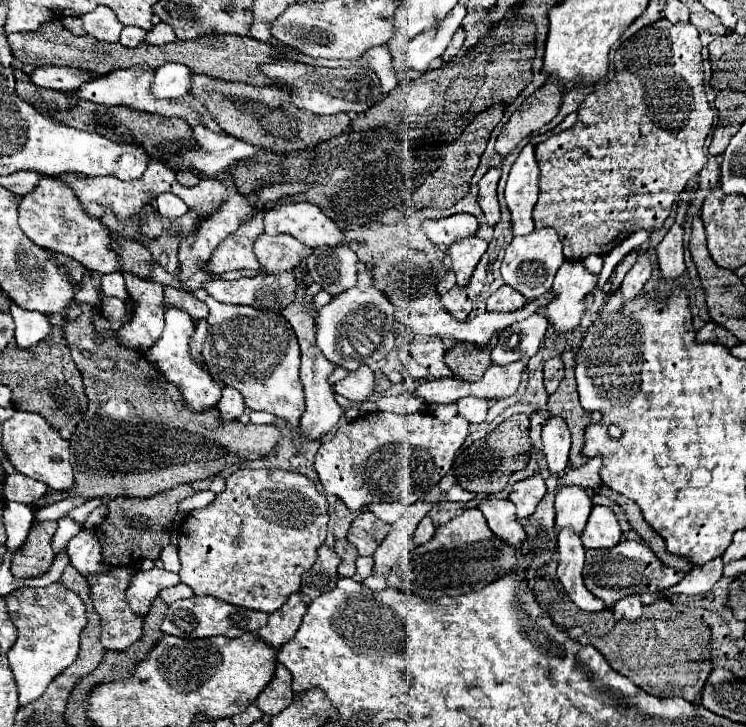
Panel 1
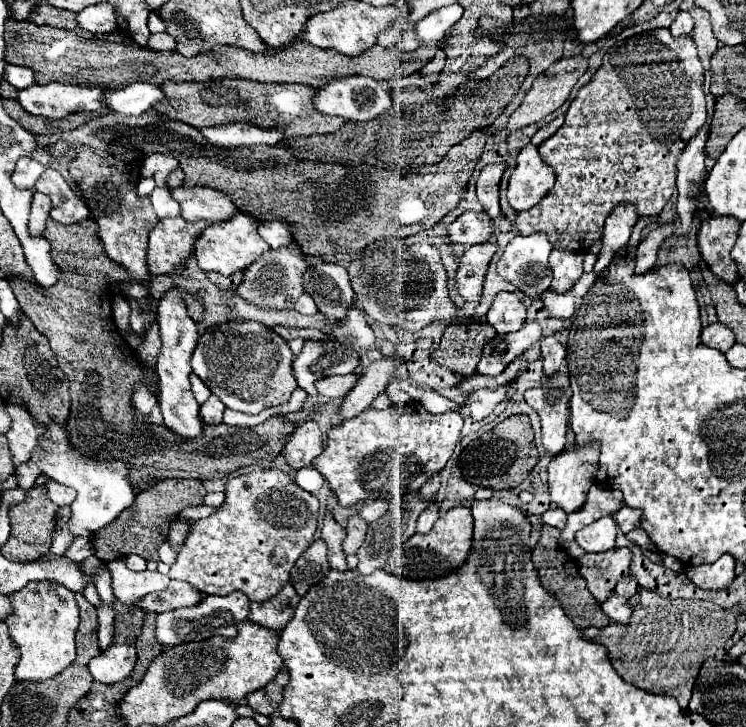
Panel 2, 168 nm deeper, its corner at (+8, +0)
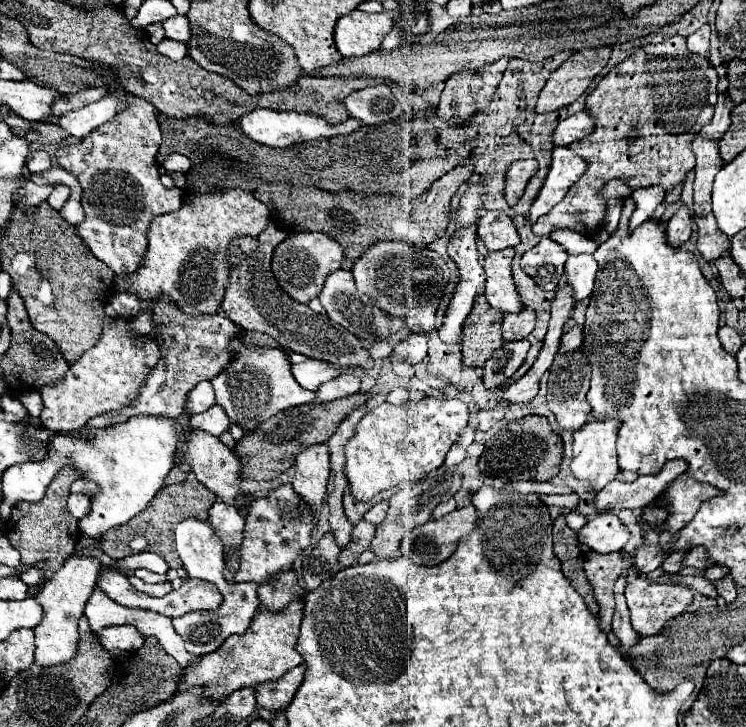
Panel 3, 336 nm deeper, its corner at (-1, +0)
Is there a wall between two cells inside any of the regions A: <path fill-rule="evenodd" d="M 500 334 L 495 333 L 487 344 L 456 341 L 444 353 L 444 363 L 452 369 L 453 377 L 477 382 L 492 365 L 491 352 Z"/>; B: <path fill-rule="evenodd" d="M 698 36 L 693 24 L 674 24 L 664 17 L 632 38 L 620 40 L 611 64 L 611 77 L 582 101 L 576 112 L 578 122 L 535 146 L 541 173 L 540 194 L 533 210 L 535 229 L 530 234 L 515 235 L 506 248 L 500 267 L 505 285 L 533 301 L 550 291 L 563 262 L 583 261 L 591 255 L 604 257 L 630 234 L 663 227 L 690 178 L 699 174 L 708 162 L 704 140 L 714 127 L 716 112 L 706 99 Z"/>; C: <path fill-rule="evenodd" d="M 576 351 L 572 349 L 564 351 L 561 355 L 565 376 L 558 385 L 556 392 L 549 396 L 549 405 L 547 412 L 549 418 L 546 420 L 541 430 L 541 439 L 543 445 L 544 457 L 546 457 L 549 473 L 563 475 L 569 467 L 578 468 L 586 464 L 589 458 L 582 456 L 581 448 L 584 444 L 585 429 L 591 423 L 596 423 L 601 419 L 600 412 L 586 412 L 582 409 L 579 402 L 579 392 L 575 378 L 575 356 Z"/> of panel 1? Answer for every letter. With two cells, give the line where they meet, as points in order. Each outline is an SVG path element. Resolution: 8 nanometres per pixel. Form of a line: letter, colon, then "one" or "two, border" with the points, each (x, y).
A: one
B: two, border (535, 229), (545, 226), (553, 229), (562, 244), (562, 255), (565, 260)
C: two, border (549, 415), (556, 414), (561, 416), (569, 430), (569, 466)

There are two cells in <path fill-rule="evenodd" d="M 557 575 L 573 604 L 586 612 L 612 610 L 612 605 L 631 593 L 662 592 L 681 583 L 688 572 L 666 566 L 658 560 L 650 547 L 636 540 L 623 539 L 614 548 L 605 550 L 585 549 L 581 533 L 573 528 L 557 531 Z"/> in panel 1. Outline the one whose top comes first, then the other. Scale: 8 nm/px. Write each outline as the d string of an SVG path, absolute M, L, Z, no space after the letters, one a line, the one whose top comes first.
M573 528L557 531L557 575L573 604L586 612L612 610L612 606L594 596L584 585L583 567L586 549L581 542L581 533Z
M623 539L614 548L605 550L586 549L583 580L586 588L594 596L612 606L617 600L630 596L631 593L640 595L642 592L662 592L666 588L681 583L687 573L666 566L644 543L632 539Z

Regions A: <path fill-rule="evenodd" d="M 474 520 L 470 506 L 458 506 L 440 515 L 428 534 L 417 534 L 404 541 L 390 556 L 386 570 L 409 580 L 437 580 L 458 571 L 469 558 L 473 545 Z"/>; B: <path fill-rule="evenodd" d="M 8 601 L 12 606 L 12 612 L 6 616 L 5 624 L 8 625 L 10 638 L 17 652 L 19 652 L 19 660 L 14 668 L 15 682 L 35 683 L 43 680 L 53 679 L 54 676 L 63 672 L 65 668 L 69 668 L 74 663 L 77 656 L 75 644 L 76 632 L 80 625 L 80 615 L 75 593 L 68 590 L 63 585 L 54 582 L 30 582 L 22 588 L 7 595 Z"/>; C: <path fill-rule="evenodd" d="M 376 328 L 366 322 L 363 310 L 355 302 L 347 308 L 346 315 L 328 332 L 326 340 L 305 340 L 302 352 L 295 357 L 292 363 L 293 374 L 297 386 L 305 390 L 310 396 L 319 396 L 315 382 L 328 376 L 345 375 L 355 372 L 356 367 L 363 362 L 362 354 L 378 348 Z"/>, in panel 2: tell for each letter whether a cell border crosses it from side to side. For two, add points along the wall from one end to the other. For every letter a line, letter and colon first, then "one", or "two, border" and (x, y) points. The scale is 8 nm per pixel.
A: one
B: one
C: one

